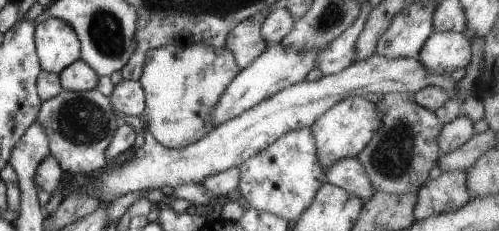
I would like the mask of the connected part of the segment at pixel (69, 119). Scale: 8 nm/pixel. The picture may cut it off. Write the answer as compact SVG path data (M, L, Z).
M97 88L82 92L62 89L55 97L42 101L35 123L45 129L50 155L57 159L61 169L79 176L89 175L106 166L105 149L125 119L129 117L119 117L111 105L111 98Z

